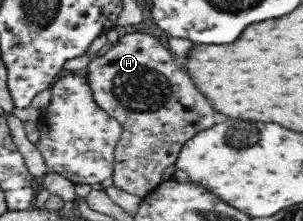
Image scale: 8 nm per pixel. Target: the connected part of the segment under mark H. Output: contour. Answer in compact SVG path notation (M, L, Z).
M139 30L120 37L102 56L92 59L85 67L84 78L94 102L106 114L115 118L123 130L114 150L114 172L112 187L142 199L158 189L163 173L173 166L186 141L194 134L216 124L214 110L188 78L180 65L180 60L171 51L148 33Z

